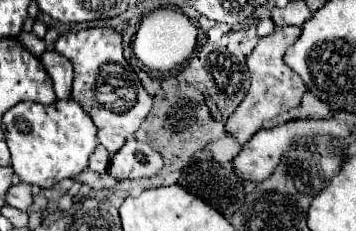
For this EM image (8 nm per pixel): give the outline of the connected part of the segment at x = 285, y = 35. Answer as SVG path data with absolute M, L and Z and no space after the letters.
M295 25L277 27L271 35L261 37L257 41L253 53L247 57L247 69L249 69L249 75L251 75L251 87L249 87L249 93L245 95L245 99L241 101L241 105L235 109L235 113L225 123L227 135L235 137L241 145L245 145L261 129L261 125L265 121L271 121L277 115L287 113L289 109L293 109L293 107L297 107L301 103L301 95L307 91L307 87L303 85L299 75L295 75L295 71L291 71L283 63L285 49L299 35L301 35L301 29L295 27Z

